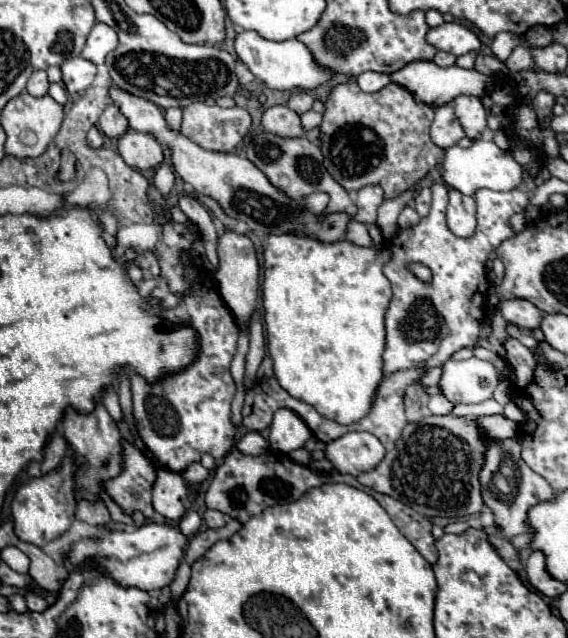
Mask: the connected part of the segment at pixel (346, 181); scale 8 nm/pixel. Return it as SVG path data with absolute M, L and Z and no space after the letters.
M342 82L332 88L326 98L324 120L320 124L320 148L324 154L324 168L344 190L360 190L370 184L378 184L384 190L384 198L392 200L404 190L418 184L430 170L442 162L442 148L430 140L430 120L434 120L434 108L416 100L406 88L388 84L382 92L362 92L356 82Z

